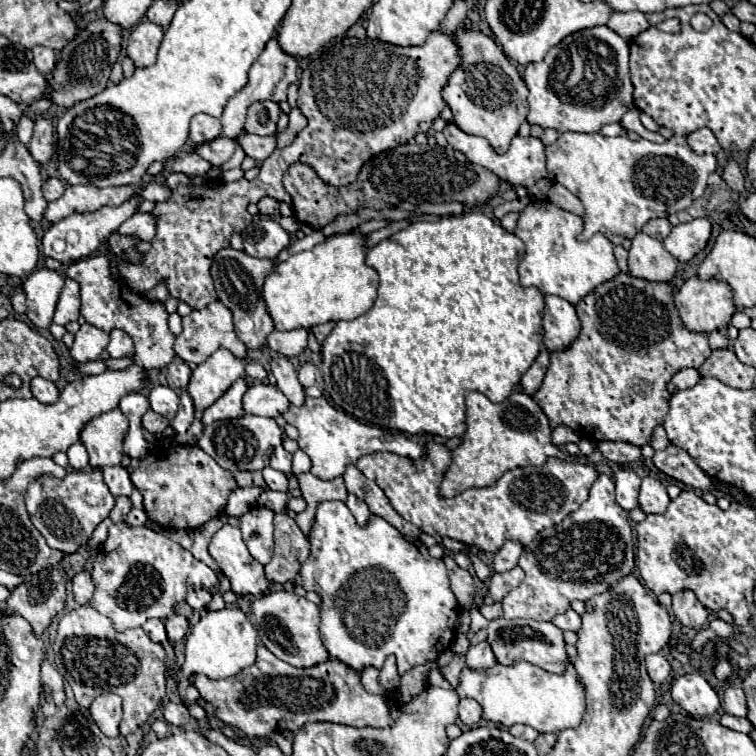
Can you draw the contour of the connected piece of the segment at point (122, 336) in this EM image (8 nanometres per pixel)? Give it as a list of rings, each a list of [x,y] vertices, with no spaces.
[[[113,330],[111,340],[107,344],[107,352],[111,358],[133,356],[133,340],[123,330]]]

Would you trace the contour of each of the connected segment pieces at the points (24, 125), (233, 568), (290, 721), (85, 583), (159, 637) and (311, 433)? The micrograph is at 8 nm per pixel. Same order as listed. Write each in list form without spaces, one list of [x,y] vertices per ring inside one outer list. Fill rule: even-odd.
[[[23,116],[21,122],[19,122],[19,126],[17,126],[17,138],[21,140],[21,144],[29,144],[31,134],[33,134],[33,120],[27,118],[27,116]]]
[[[225,524],[209,542],[209,554],[231,582],[235,594],[259,596],[269,588],[263,566],[249,554],[241,530]]]
[[[259,644],[253,666],[223,680],[211,680],[199,674],[195,678],[195,686],[199,688],[201,698],[217,708],[219,720],[229,726],[237,726],[249,738],[263,738],[273,730],[279,730],[279,722],[283,722],[283,730],[291,732],[297,732],[307,722],[337,722],[355,728],[385,728],[393,724],[385,700],[369,694],[361,686],[359,674],[337,658],[329,658],[321,666],[313,668],[295,668]]]
[[[81,570],[75,574],[75,578],[71,580],[73,582],[73,592],[75,592],[75,600],[79,604],[87,604],[93,596],[93,590],[95,590],[95,584],[93,584],[93,578],[91,578],[91,572],[89,570]]]
[[[151,618],[151,620],[147,620],[147,622],[143,624],[143,630],[149,634],[149,638],[151,638],[153,642],[163,642],[163,640],[167,640],[167,632],[165,632],[163,620]]]
[[[305,396],[305,404],[303,406],[289,404],[283,418],[299,430],[297,444],[311,458],[311,472],[321,480],[333,480],[335,476],[341,476],[341,472],[345,472],[349,464],[357,464],[361,456],[371,452],[395,452],[399,456],[409,458],[421,458],[425,454],[425,448],[413,442],[409,436],[393,430],[383,430],[379,426],[361,424],[343,410],[335,410],[325,398]],[[319,472],[325,474],[319,476]]]

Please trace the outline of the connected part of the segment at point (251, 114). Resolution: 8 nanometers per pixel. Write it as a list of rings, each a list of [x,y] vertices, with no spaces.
[[[265,100],[265,102],[253,102],[247,110],[247,120],[245,120],[245,130],[251,134],[259,136],[271,136],[277,130],[277,120],[279,120],[279,104]]]

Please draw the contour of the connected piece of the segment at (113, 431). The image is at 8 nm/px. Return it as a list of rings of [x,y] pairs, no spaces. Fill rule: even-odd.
[[[115,408],[93,418],[81,432],[81,442],[89,452],[89,464],[93,468],[103,466],[129,466],[129,456],[123,452],[123,438],[129,430],[129,420]]]

